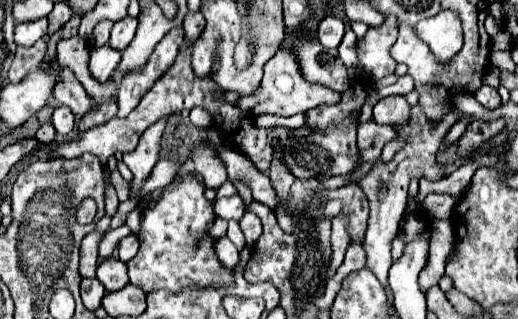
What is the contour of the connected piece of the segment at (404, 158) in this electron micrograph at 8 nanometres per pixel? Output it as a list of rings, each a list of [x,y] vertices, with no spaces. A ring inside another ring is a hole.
[[[415,105],[411,111],[411,123],[403,129],[397,129],[405,139],[407,145],[393,157],[393,169],[391,165],[375,165],[365,177],[361,177],[359,181],[355,181],[363,193],[367,195],[369,203],[371,203],[371,217],[369,217],[369,227],[365,233],[365,251],[367,251],[367,269],[371,269],[377,279],[385,285],[389,299],[391,291],[387,285],[387,271],[391,265],[391,239],[397,235],[399,231],[399,221],[405,213],[405,205],[407,205],[407,187],[411,179],[421,179],[423,175],[429,177],[429,181],[439,181],[447,175],[445,165],[437,163],[435,155],[441,147],[443,137],[447,135],[447,131],[451,129],[451,125],[457,121],[457,111],[451,109],[449,115],[443,115],[443,119],[439,121],[431,121],[427,119],[427,115],[423,115],[423,107]]]

